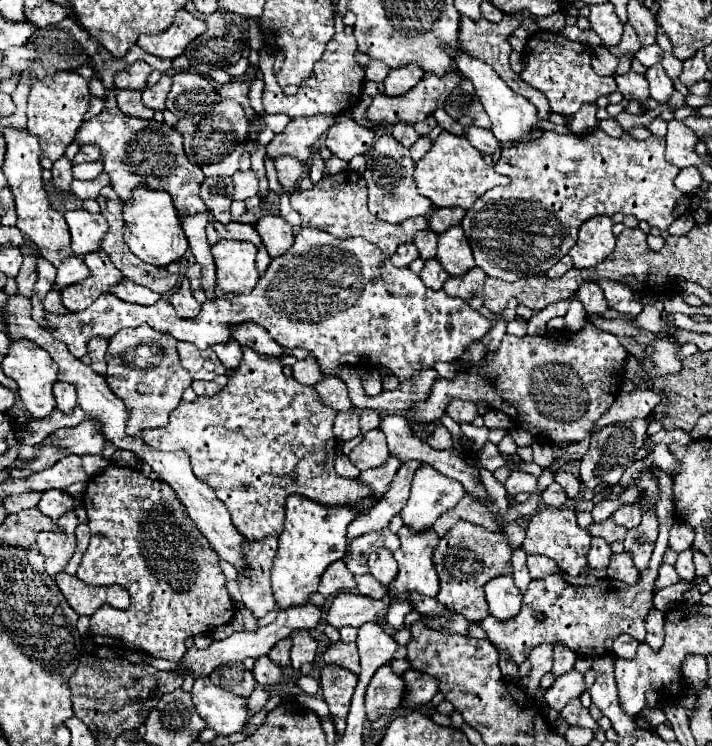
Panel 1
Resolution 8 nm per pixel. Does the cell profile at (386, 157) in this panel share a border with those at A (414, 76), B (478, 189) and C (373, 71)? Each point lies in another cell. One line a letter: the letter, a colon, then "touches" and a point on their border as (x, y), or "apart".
A: apart
B: touches (417, 190)
C: apart

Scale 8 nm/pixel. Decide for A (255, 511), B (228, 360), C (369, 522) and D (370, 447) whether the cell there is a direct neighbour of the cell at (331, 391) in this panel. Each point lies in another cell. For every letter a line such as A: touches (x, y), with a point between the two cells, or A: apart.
A: touches (322, 401)
B: apart
C: apart
D: apart

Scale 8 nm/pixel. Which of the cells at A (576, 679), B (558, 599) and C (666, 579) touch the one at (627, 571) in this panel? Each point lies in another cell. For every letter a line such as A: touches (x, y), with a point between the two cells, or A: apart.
A: apart
B: touches (624, 582)
C: apart

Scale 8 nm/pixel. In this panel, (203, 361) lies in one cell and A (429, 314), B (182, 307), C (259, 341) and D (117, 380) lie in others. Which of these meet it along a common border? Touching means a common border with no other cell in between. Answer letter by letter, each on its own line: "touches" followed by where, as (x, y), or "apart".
A: touches (191, 343)
B: apart
C: apart
D: touches (181, 362)

